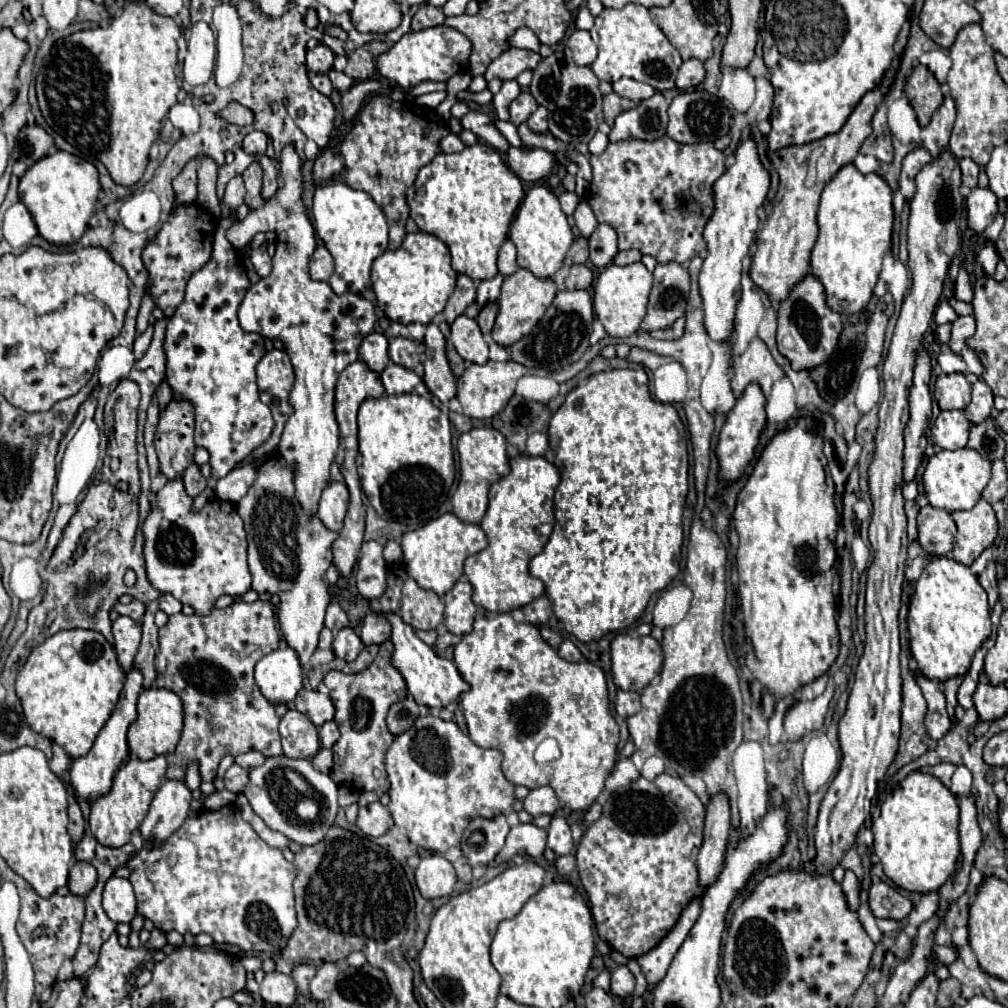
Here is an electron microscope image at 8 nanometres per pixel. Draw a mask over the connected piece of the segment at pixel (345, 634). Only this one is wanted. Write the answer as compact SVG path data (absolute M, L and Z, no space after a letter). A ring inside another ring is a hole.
M352 627L340 629L332 641L332 651L336 653L336 657L340 657L344 661L354 661L358 657L358 653L362 651L362 647L364 647L364 643Z

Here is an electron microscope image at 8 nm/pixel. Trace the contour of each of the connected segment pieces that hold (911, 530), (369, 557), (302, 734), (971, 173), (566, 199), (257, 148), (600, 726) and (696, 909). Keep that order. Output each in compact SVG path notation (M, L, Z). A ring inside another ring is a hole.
M906 501L904 509L906 509L906 517L908 517L908 537L910 537L910 539L916 539L916 535L918 535L918 531L916 531L918 505L916 505L916 501Z
M366 541L358 557L356 571L358 593L366 599L380 597L386 589L386 561L382 557L382 545L376 541Z
M288 709L280 721L282 727L282 747L284 755L290 759L310 759L318 753L318 729L306 715L296 709Z
M962 159L960 169L962 169L962 185L968 187L968 189L974 189L976 183L978 183L980 167L972 159Z
M564 191L564 193L558 197L558 201L560 201L560 205L562 205L562 211L564 211L566 215L572 215L572 213L576 211L576 207L584 201L584 197L578 195L578 193L568 193L568 191Z
M252 131L244 137L244 151L252 153L252 155L262 155L266 151L268 145L268 135L262 131Z
M510 613L476 619L472 633L466 633L454 647L454 663L462 679L470 685L470 691L460 699L470 739L480 747L502 751L504 777L528 789L550 785L562 807L570 811L588 811L600 797L604 781L616 763L616 747L620 741L618 725L610 713L604 671L586 659L578 663L564 661L558 651L542 639L536 625L516 623ZM546 737L558 741L562 755L556 761L538 765L534 761L534 751Z
M692 899L690 905L686 907L686 911L682 913L680 921L674 925L674 929L670 931L670 935L666 935L666 939L662 939L662 943L658 943L658 947L654 947L654 951L648 951L646 955L642 955L638 959L646 979L648 979L648 985L656 985L658 981L664 979L678 947L684 943L686 935L690 933L690 927L696 923L698 915L700 915L700 907L702 907L702 901L700 899Z

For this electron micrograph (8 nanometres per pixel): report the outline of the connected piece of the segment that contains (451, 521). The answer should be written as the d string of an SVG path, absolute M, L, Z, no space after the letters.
M446 513L426 523L424 527L402 535L404 563L406 563L410 577L414 577L422 589L430 589L438 597L444 597L444 593L450 591L454 583L462 577L464 573L462 567L464 567L466 557L482 551L486 545L488 545L488 539L482 527L474 523L464 523L454 513Z

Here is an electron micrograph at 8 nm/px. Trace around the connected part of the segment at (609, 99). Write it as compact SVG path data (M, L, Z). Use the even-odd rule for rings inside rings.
M616 93L606 95L606 97L604 97L604 117L606 117L606 123L612 125L614 119L616 119L616 115L620 115L622 111L632 109L634 105L636 105L634 101L630 101L630 99L626 99L626 97L620 97L620 95L616 95Z

